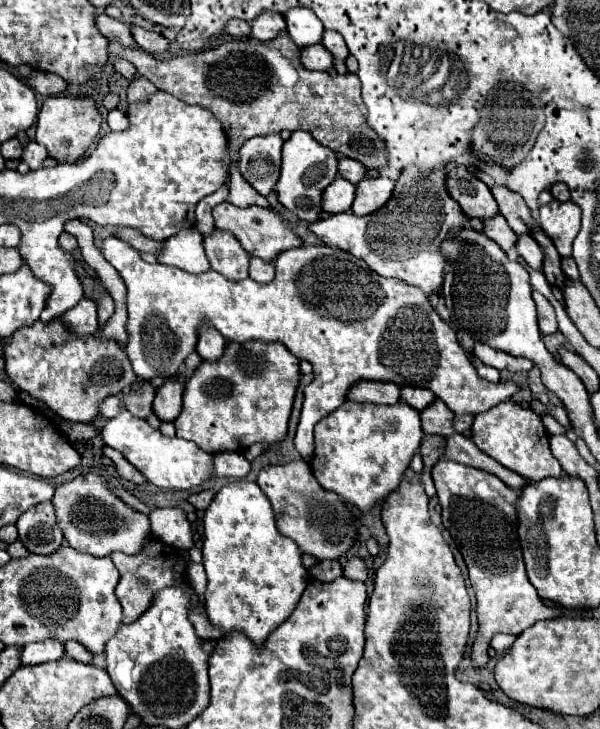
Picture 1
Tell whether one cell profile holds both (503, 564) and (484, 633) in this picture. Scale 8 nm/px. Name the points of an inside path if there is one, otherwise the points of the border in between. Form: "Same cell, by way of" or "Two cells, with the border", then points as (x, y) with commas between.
Same cell, by way of (496, 596)

